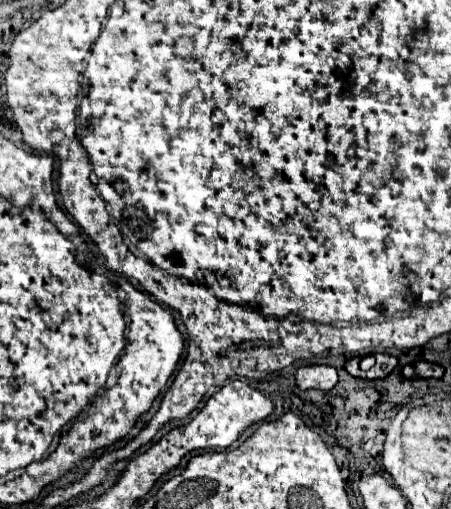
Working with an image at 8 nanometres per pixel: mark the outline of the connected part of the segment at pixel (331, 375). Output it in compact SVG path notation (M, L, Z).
M304 366L298 368L296 372L296 384L300 390L318 388L328 392L336 386L336 382L338 382L338 374L330 366Z

